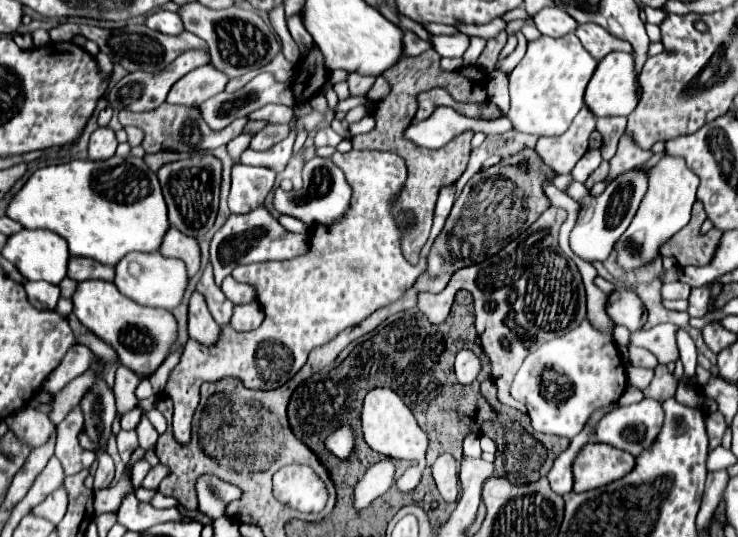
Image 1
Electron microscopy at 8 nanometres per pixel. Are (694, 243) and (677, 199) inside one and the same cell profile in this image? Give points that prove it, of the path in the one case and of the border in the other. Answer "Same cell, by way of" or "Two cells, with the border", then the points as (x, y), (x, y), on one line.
Two cells, with the border (662, 257), (662, 247), (689, 224), (693, 204), (698, 199)

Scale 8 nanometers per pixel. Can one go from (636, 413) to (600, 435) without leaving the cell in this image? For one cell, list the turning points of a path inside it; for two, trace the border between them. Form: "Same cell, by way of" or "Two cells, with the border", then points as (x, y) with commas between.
Same cell, by way of (619, 422)

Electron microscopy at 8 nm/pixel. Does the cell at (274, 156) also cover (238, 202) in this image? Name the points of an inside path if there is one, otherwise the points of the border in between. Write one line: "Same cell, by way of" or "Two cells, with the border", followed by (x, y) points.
Two cells, with the border (241, 163), (249, 166), (270, 169), (273, 168), (278, 177)

